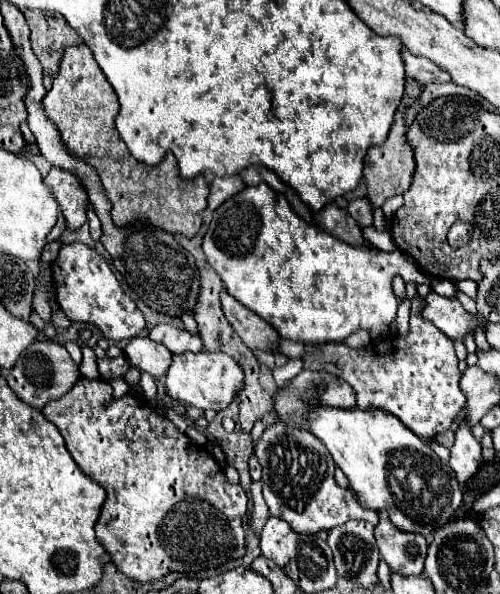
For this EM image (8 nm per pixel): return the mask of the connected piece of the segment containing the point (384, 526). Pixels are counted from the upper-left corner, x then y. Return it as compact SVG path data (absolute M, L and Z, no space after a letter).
M380 510L380 522L374 530L382 558L390 570L404 576L420 576L426 560L426 538L420 534L406 534L392 526L388 512Z

